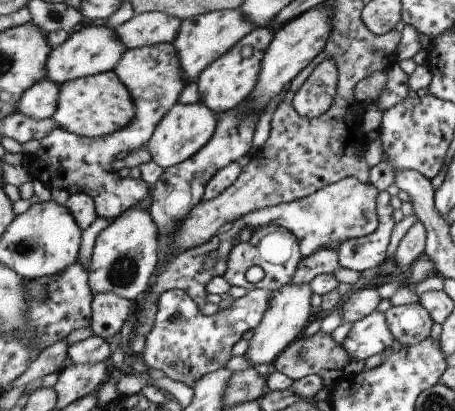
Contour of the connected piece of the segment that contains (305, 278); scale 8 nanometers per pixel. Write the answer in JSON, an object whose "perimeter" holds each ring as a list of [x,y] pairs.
{"perimeter":[[[322,248],[309,258],[304,258],[294,279],[287,283],[304,285],[313,282],[313,279],[321,273],[336,273],[341,268],[343,266],[339,253],[335,249]]]}

